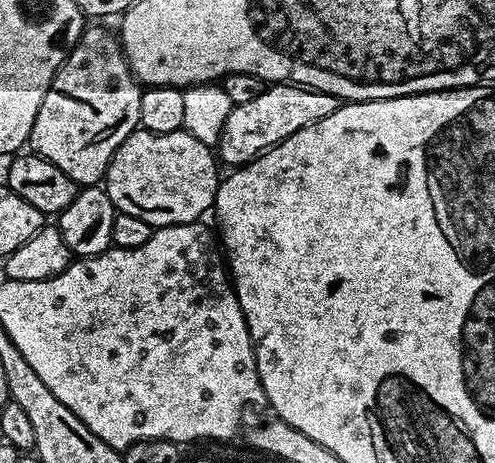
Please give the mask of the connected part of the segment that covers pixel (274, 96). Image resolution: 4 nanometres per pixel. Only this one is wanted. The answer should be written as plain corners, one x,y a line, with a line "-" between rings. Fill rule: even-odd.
273,82
265,87
263,94
251,102
234,104
227,122
223,122
223,134
215,146
216,155
222,165
240,166
260,156
266,148
273,148
291,134
335,114
339,106
337,97
307,88
300,84

